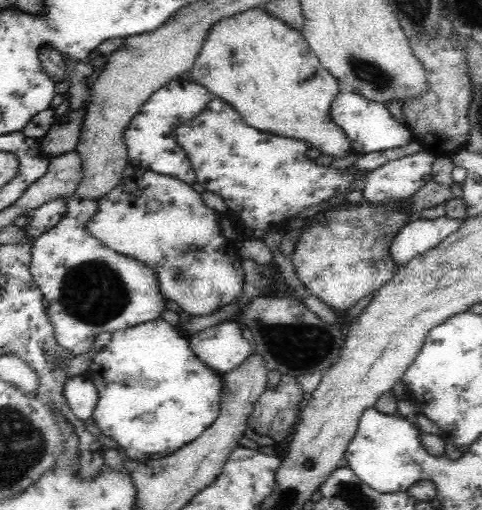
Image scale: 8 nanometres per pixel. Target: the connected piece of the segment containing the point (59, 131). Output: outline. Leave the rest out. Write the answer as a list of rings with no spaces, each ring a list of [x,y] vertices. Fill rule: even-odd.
[[[85,107],[68,111],[62,119],[54,121],[45,136],[38,139],[38,151],[42,152],[42,156],[52,159],[62,153],[75,151],[84,113]]]

